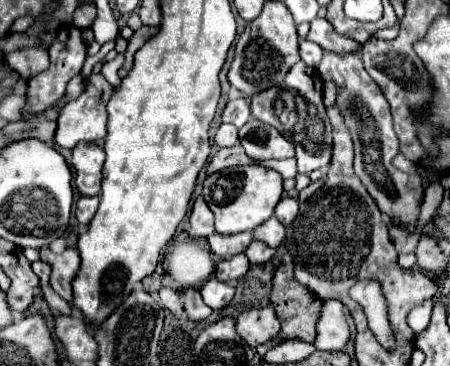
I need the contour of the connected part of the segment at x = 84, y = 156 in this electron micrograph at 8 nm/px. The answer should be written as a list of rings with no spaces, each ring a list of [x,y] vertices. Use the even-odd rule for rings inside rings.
[[[79,143],[73,149],[73,167],[75,167],[75,185],[81,195],[99,195],[101,193],[101,169],[105,161],[105,151],[95,143]]]

